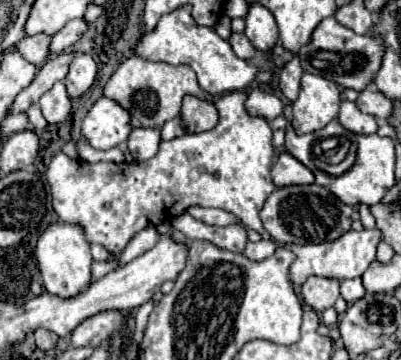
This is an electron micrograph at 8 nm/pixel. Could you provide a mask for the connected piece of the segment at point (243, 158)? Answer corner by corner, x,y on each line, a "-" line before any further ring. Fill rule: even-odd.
232,91
214,101
220,121
214,129
204,133
186,133
172,141
160,141
158,153
148,161
124,161
124,163
84,163
82,159
70,159
64,153
52,157
46,177
52,193
52,207
62,223
80,225
90,243
104,245
110,253
118,255
124,249
124,239
134,237
142,229
144,217
152,223
160,217
160,199
170,217
182,215
192,205
200,207
220,207
242,219
242,223
258,233
264,231
260,221
260,207
264,199
274,191
270,169
274,163
272,127
264,117
254,117
246,111
244,103
248,99
246,91

